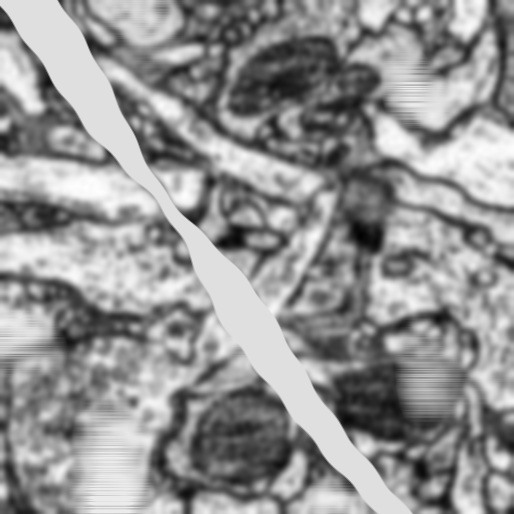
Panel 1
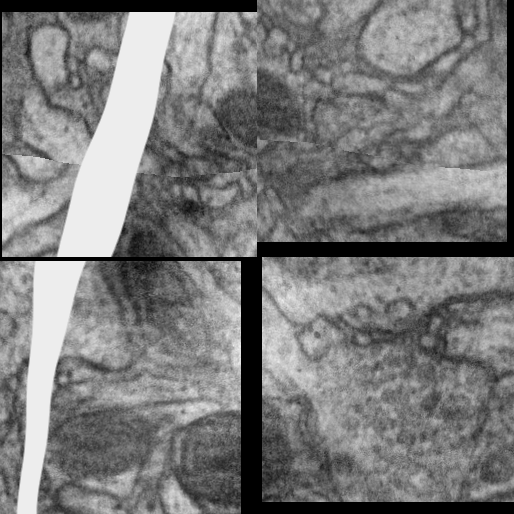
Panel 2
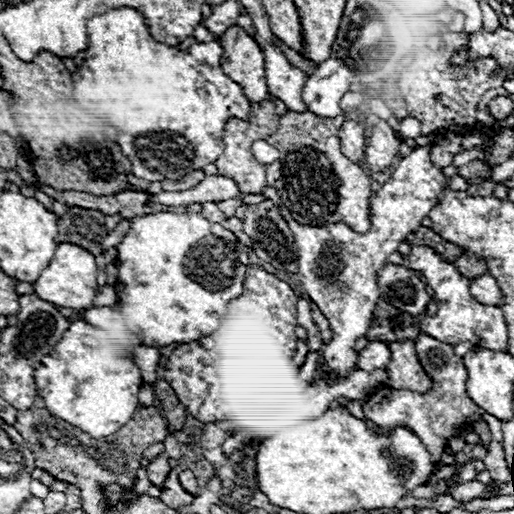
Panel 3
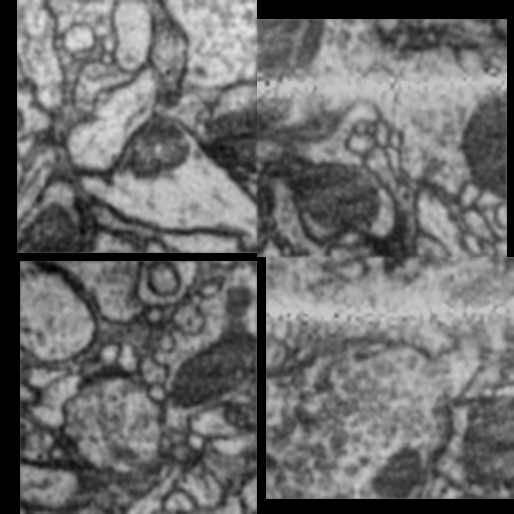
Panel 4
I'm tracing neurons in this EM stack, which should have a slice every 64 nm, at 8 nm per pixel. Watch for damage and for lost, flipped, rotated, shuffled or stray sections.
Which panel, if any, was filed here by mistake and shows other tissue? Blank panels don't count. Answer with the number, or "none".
3

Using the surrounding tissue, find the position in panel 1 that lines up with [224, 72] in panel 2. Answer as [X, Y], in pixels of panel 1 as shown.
[336, 17]

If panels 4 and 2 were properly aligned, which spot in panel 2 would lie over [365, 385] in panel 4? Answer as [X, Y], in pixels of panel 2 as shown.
[374, 376]

